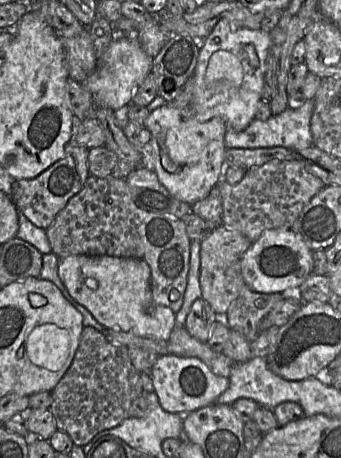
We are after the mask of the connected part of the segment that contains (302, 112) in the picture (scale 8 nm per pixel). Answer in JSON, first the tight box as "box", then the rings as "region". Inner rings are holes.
{"box":[225,99,314,150],"region":[[[314,99],[306,100],[305,104],[300,108],[286,108],[286,110],[279,115],[272,115],[265,121],[254,119],[243,131],[236,131],[227,126],[225,147],[227,149],[257,149],[270,147],[285,147],[291,150],[306,149],[313,145],[310,123],[314,108]]]}

